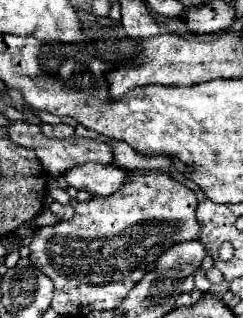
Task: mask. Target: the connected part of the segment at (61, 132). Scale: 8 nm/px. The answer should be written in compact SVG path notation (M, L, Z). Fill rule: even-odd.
M47 123L41 125L41 131L47 137L57 137L57 139L67 139L67 137L73 137L75 133L75 129L69 125L47 125Z

